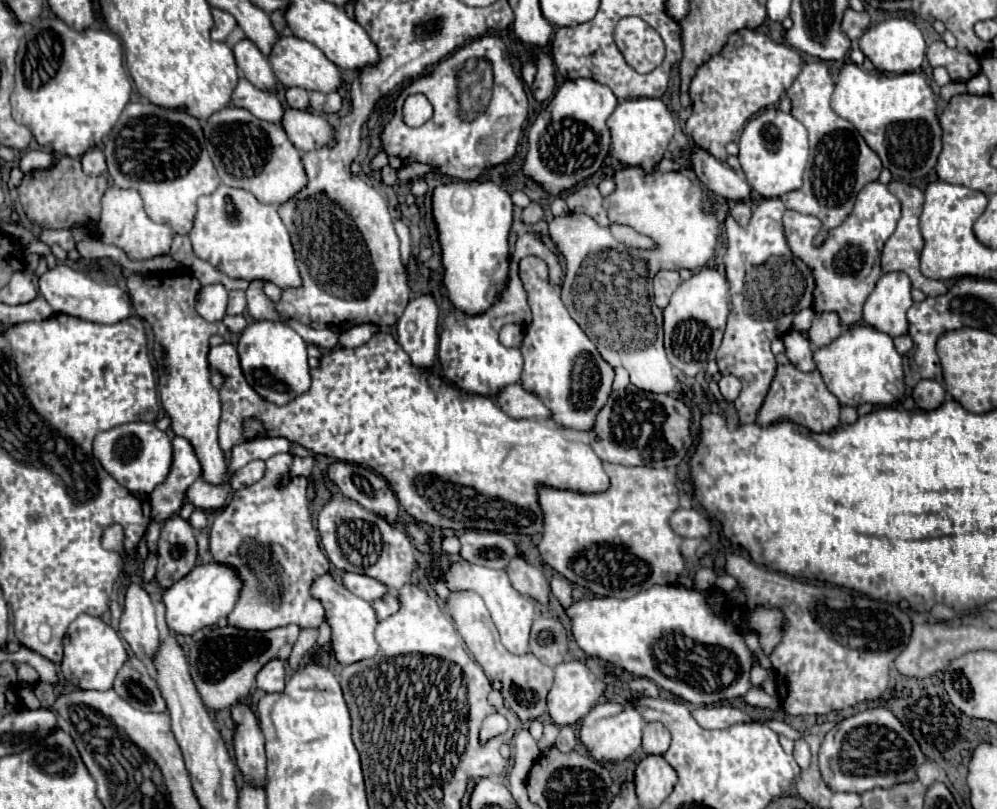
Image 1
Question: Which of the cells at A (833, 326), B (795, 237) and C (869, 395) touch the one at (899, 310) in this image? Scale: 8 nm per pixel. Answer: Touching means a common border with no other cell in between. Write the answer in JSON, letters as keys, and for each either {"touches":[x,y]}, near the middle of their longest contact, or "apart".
{"A":"apart","B":{"touches":[869,295]},"C":{"touches":[877,329]}}

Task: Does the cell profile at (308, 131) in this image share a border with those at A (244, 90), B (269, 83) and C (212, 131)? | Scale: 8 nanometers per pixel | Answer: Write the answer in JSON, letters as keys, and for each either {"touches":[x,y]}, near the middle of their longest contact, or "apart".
{"A":{"touches":[282,113]},"B":"apart","C":{"touches":[289,139]}}

